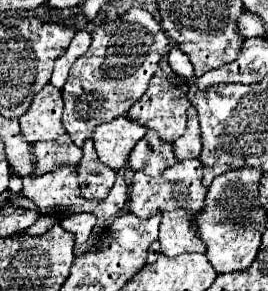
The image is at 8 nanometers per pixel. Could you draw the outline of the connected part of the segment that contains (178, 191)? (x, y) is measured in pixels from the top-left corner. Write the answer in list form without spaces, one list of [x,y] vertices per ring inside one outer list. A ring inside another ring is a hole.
[[[186,159],[166,169],[160,177],[148,177],[144,171],[134,171],[128,209],[138,217],[150,217],[156,211],[161,212],[162,223],[160,223],[158,241],[164,255],[176,257],[188,251],[204,253],[206,247],[196,237],[196,231],[190,225],[190,217],[202,209],[204,195],[206,195],[206,187],[202,185],[202,163],[198,159]]]

